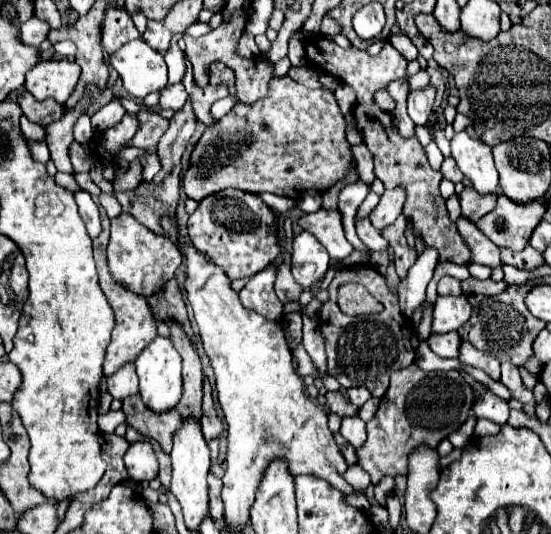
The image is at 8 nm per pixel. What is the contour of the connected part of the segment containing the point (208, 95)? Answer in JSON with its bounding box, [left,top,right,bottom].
[183,63,229,127]

